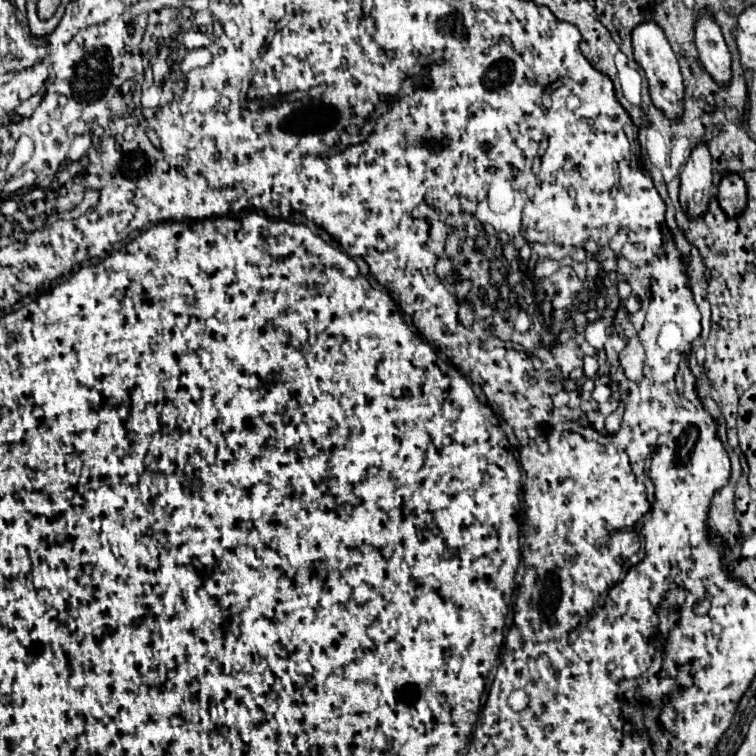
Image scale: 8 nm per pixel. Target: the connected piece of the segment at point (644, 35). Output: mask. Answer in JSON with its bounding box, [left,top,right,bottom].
[632,22,684,118]

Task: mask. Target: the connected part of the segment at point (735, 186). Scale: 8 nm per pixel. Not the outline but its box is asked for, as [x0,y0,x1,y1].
[718,174,746,216]

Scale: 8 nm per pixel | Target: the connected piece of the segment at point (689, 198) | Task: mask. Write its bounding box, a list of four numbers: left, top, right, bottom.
[680,144,712,216]

